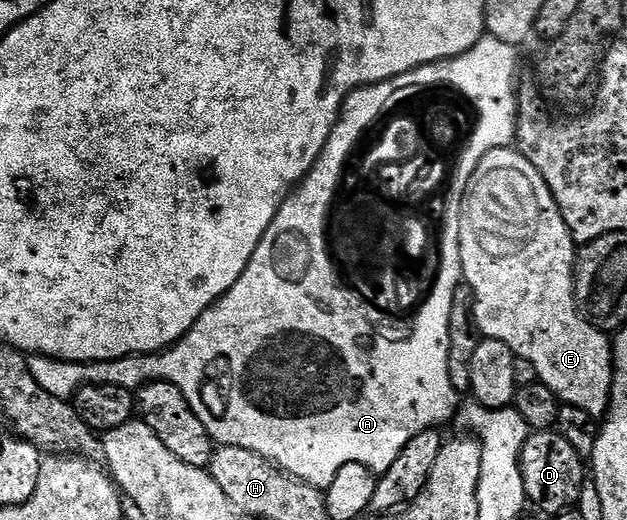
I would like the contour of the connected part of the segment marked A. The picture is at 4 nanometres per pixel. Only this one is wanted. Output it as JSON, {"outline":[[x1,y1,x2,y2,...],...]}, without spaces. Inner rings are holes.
{"outline":[[486,35,463,55,420,65,391,80,357,89,341,106,319,159,282,203,271,227,267,227,261,236,259,247,255,255,251,255,243,275,239,275,237,282,212,307,203,311,187,335,160,353,143,353,140,357,114,361,57,361,54,357,33,355,29,357,29,370,35,383,39,383,43,391,55,395,55,399,69,401,88,385,114,385,136,391,152,381,170,381,183,391,187,403,191,403,191,411,199,415,199,423,207,427,218,446,234,445,255,451,292,477,322,491,333,482,339,467,347,467,347,463,359,463,375,475,388,471,409,440,425,429,441,427,452,415,453,404,459,401,447,371,449,293,445,293,445,297,437,293,437,289,445,289,445,285,441,285,441,272,434,268,430,285,421,293,421,301,409,305,409,309,417,313,417,317,413,317,413,321,417,321,416,333,381,333,381,329,377,329,377,309,369,309,357,293,339,287,325,259,321,219,326,202,341,177,345,157,351,155,355,147,359,131,377,115,391,93,413,83,451,81,469,93,477,101,481,113,481,131,473,141,485,141,485,137,510,137,515,141,517,53,518,46]]}

